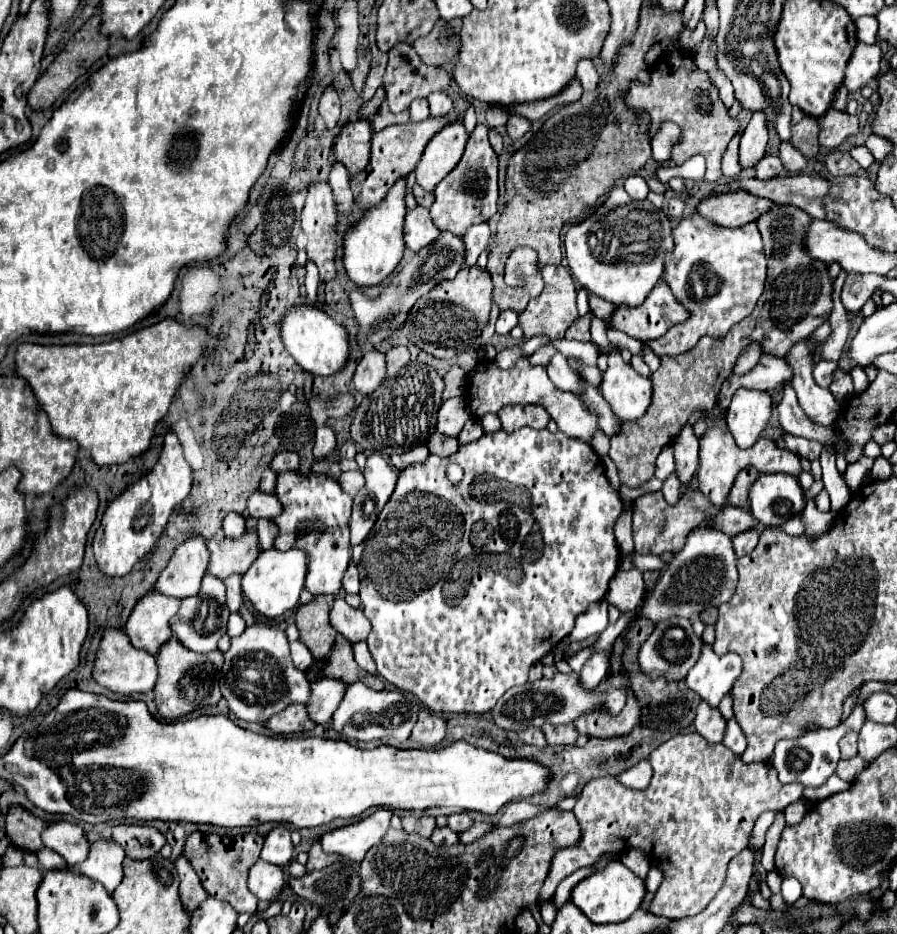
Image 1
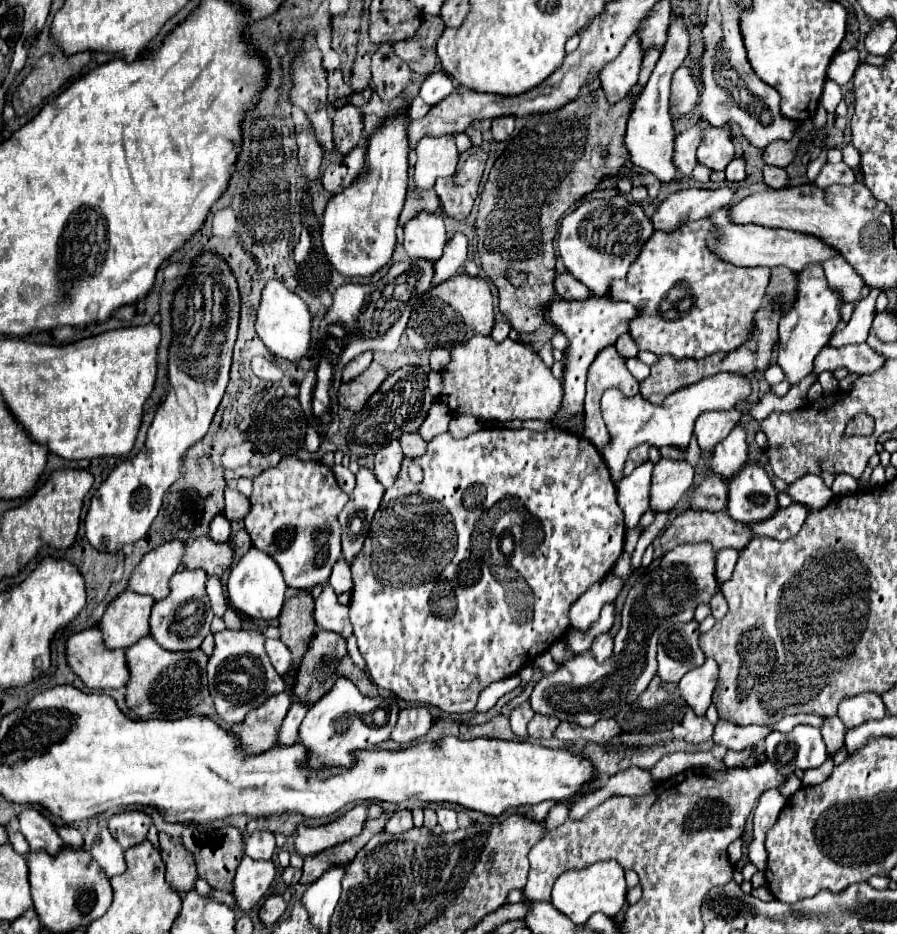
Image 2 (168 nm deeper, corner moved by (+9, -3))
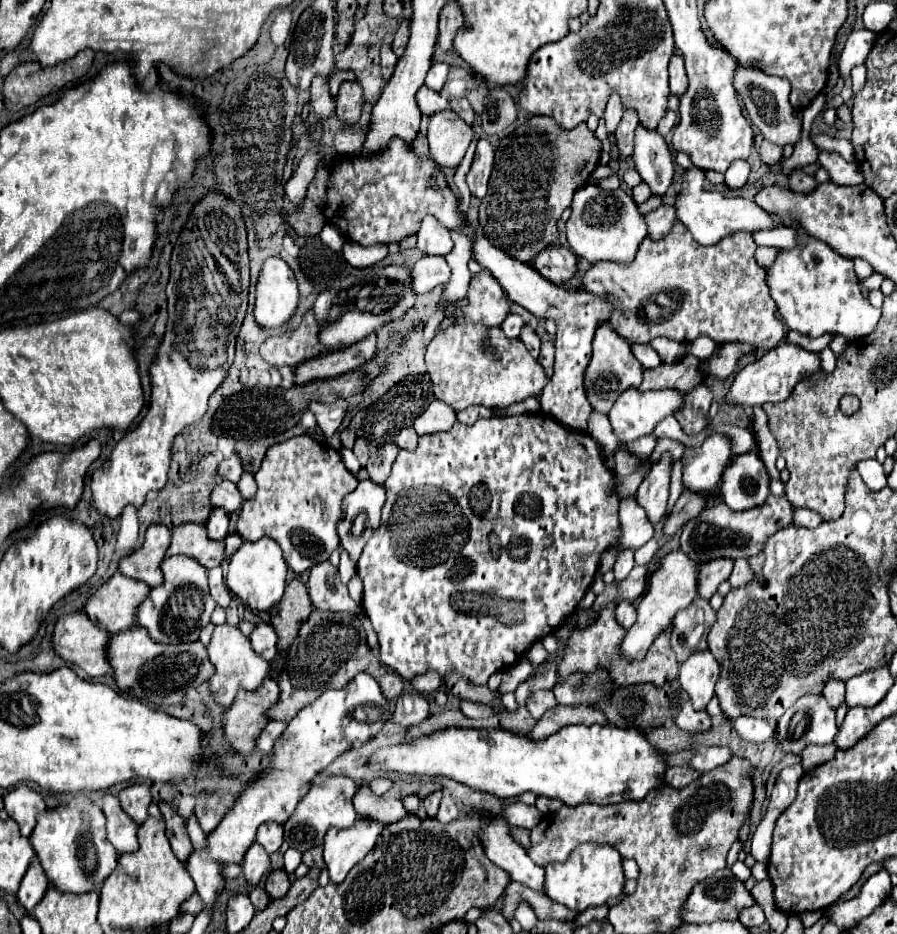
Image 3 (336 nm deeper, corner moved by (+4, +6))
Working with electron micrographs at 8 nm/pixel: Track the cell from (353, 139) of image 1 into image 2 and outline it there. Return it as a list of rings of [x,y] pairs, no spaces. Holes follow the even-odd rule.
[[[346,104],[344,108],[336,110],[334,114],[334,146],[338,152],[348,154],[362,136],[362,114],[356,106]]]

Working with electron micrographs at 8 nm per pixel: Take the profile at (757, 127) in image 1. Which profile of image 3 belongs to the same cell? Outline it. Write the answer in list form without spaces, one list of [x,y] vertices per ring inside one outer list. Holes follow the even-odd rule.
[[[739,159],[735,163],[731,163],[731,167],[725,171],[725,185],[727,187],[743,187],[747,183],[747,177],[749,177],[749,163]]]

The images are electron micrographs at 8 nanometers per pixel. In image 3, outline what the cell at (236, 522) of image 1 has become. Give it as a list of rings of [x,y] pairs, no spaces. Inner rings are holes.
[[[213,509],[207,519],[207,533],[211,539],[225,539],[229,531],[229,515],[227,511]]]

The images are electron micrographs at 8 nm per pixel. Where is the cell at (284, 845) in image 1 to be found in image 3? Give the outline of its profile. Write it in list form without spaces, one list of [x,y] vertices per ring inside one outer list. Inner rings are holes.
[[[265,823],[259,827],[257,831],[257,839],[255,839],[259,845],[263,845],[263,849],[271,855],[275,853],[281,843],[283,843],[283,827],[279,823]]]

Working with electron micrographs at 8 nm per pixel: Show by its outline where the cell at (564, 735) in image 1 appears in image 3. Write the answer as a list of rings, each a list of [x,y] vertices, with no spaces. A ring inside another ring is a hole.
[[[535,691],[527,699],[527,709],[535,721],[539,721],[545,715],[545,711],[549,711],[555,705],[557,705],[557,699],[555,699],[553,691]]]

